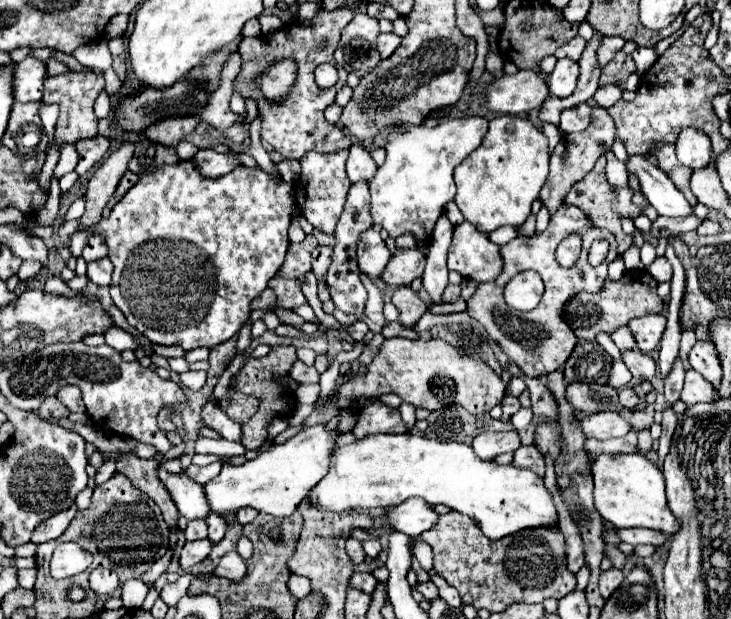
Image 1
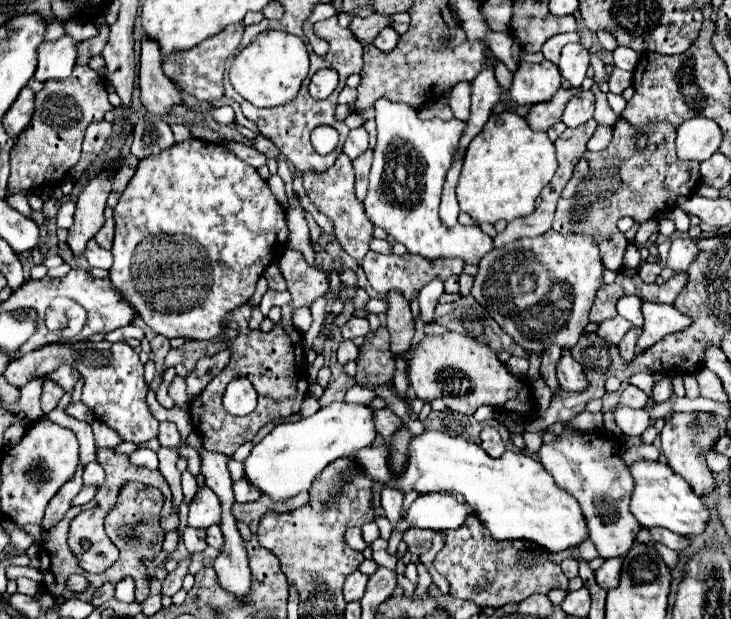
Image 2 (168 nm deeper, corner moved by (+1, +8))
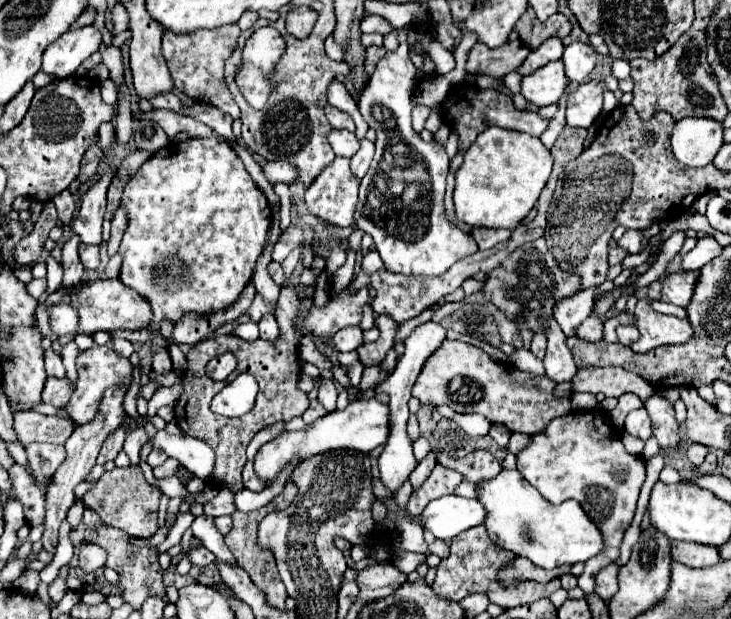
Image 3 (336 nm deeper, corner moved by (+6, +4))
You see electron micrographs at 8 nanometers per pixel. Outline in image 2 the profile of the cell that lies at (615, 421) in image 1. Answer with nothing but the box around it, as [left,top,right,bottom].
[615,408,649,436]

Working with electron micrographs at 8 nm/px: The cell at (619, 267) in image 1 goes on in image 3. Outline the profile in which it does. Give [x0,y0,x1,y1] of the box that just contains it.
[554,286,596,336]

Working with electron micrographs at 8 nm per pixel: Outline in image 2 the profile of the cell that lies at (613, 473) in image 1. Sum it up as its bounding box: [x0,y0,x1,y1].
[629,462,711,536]

